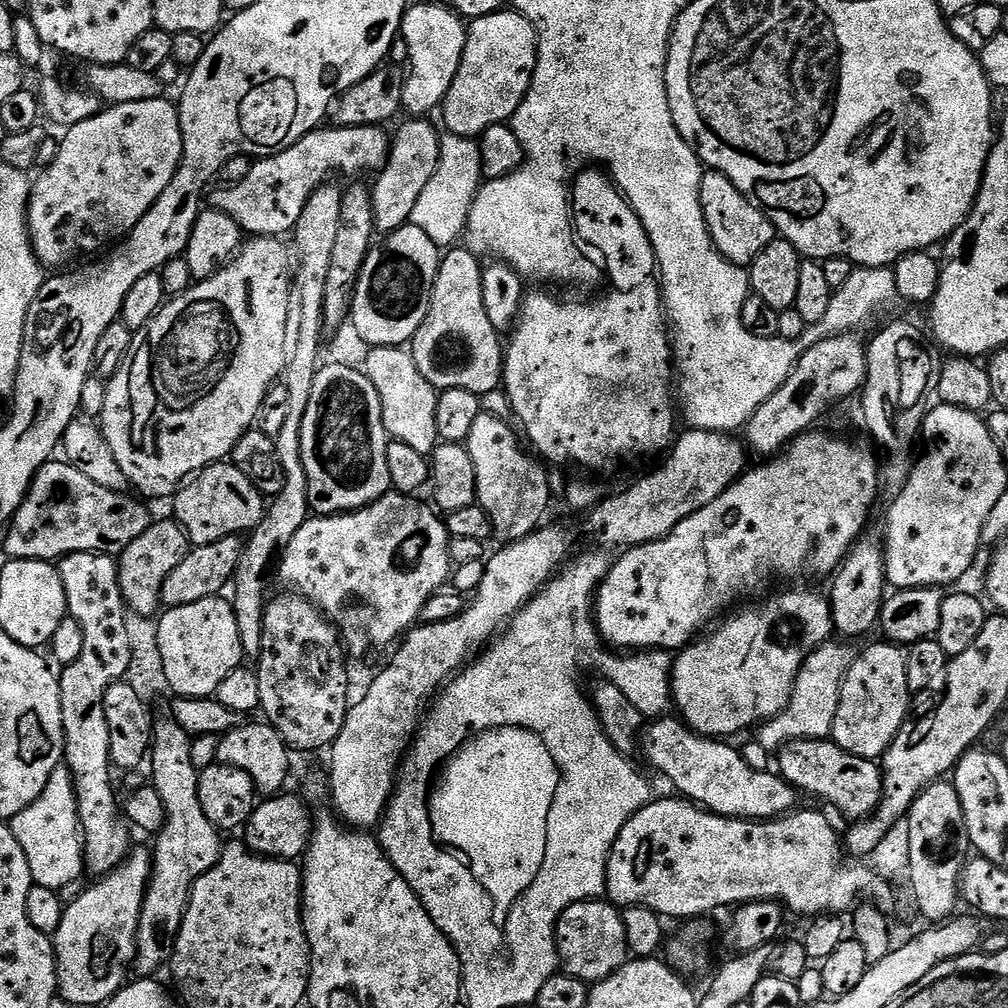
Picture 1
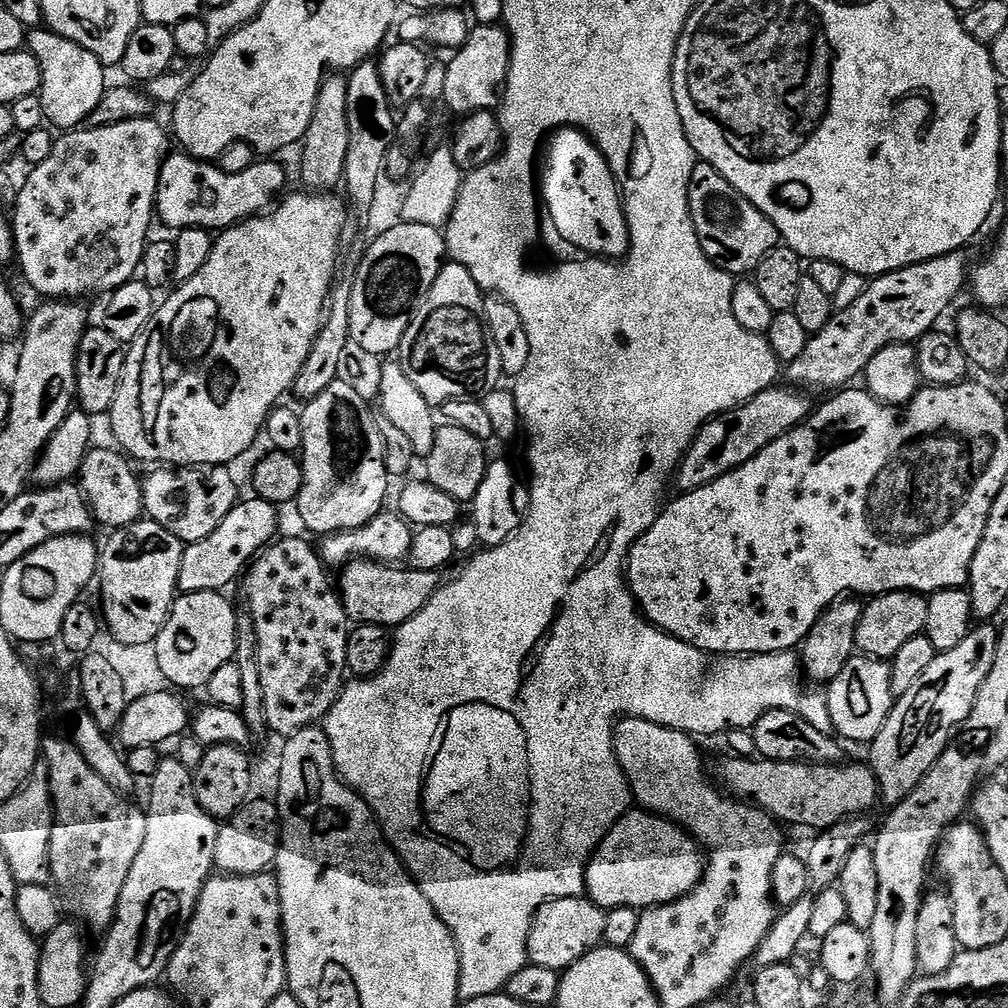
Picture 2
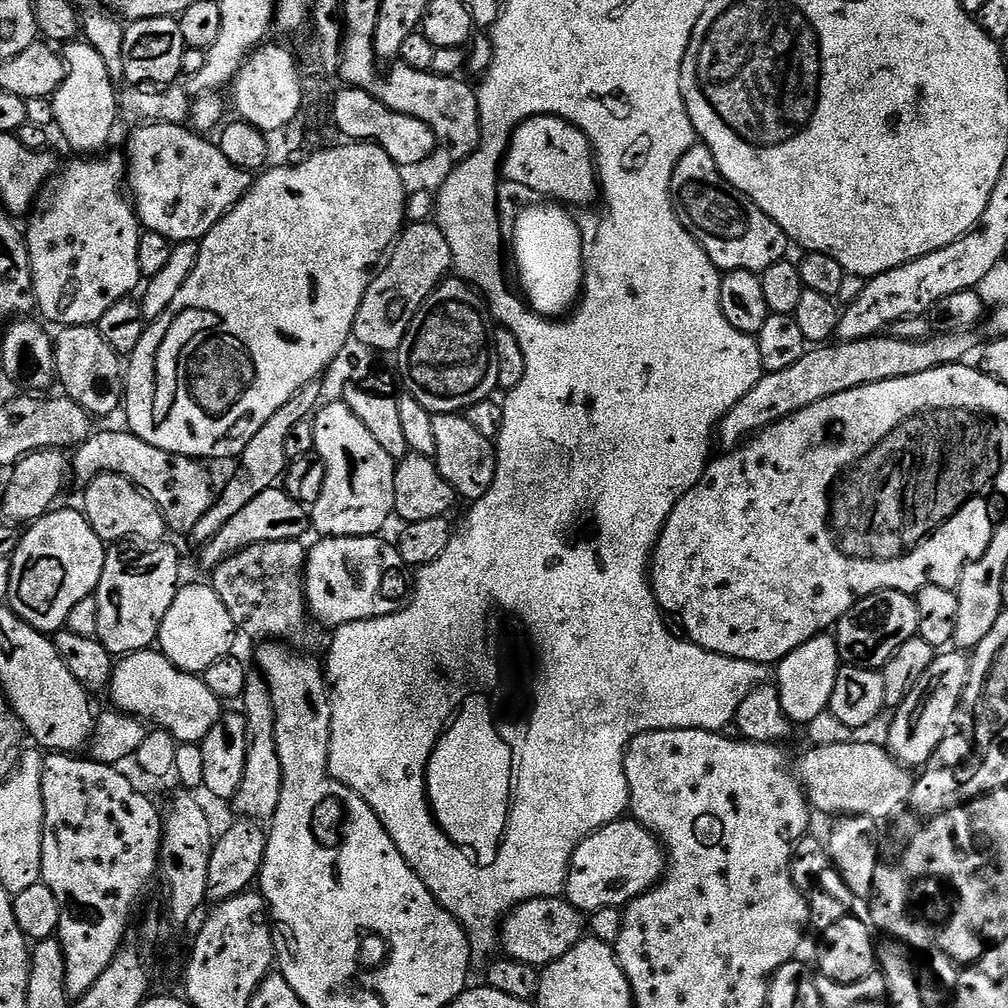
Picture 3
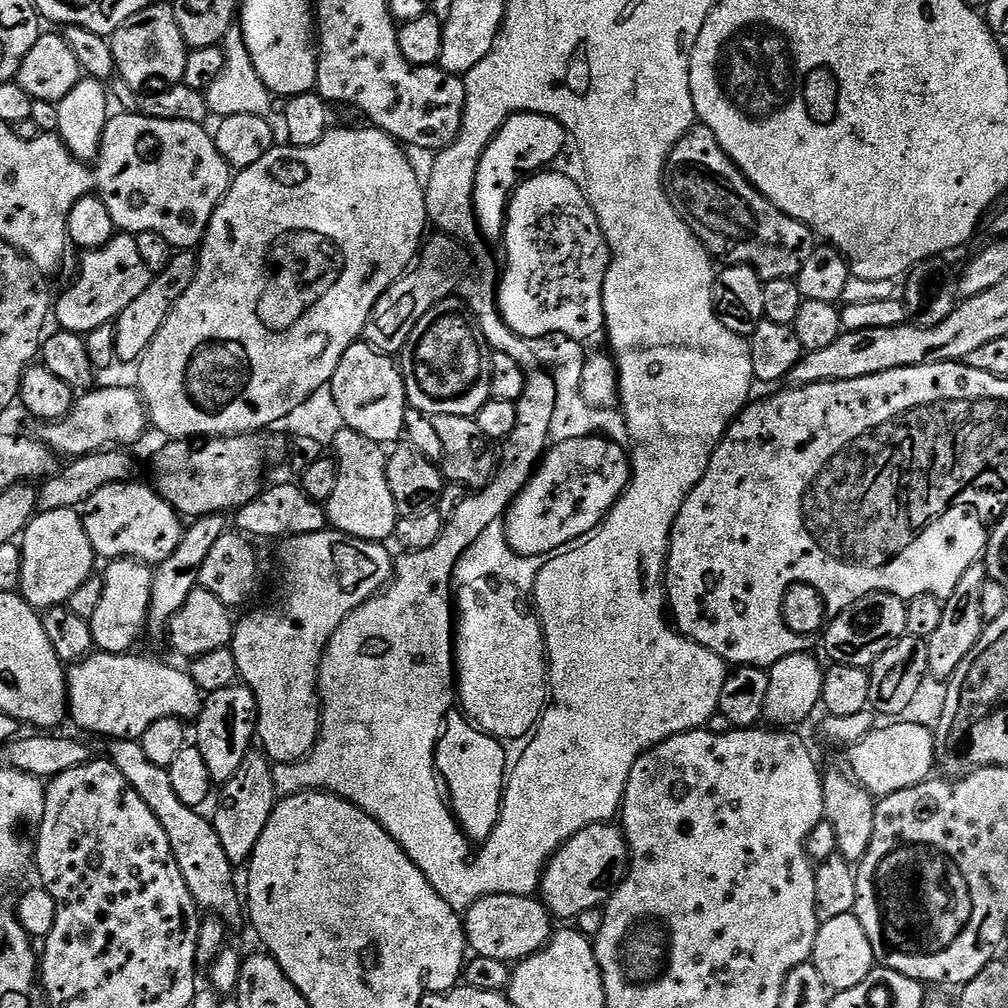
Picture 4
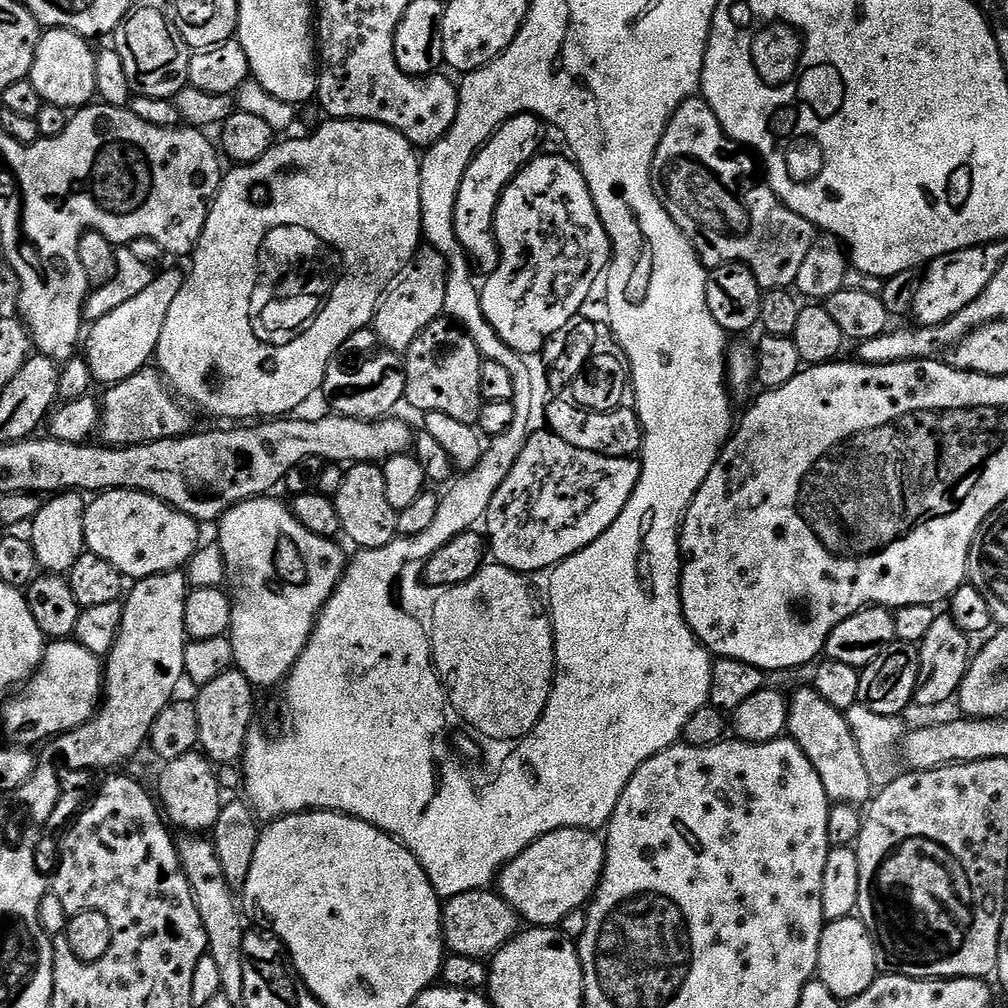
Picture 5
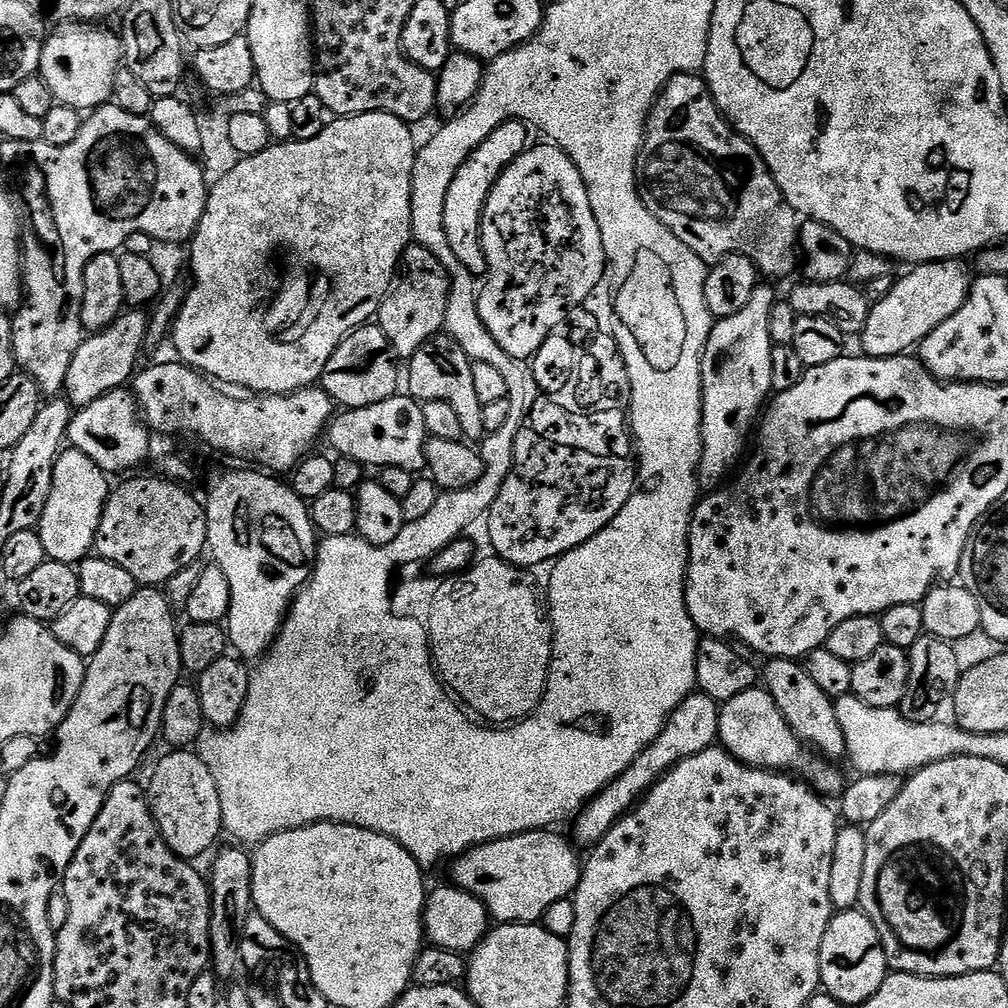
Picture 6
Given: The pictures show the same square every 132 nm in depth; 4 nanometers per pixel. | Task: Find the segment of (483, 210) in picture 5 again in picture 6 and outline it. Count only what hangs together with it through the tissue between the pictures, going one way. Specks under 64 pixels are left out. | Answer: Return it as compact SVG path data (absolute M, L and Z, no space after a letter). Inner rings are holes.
M520 140L516 148L492 148L485 144L476 144L476 148L468 148L468 156L456 164L456 172L452 172L452 180L448 180L450 190L446 190L446 242L450 242L450 250L454 250L454 258L466 266L466 270L474 278L484 278L488 266L482 244L483 210L496 182L504 180L511 167L528 156L534 147L533 141Z

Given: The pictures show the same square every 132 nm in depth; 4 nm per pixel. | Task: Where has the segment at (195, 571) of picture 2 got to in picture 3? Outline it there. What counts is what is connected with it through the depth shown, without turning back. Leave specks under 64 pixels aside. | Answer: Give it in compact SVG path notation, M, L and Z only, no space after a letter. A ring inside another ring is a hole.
M283 487L262 490L254 502L248 503L239 514L234 514L218 534L199 549L200 560L208 570L216 567L234 553L241 552L246 546L254 546L262 542L278 542L279 540L300 540L304 531L310 528L310 512L305 505L294 502Z

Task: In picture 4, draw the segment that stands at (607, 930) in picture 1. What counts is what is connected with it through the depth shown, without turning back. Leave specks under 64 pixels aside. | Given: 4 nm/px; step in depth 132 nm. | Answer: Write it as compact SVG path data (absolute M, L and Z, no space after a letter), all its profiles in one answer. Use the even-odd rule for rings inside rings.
M494 894L481 900L476 900L468 911L463 913L464 937L468 939L468 947L482 958L498 958L498 962L515 965L542 950L551 940L554 931L554 917L544 905L543 900L535 895L515 896L514 894Z

